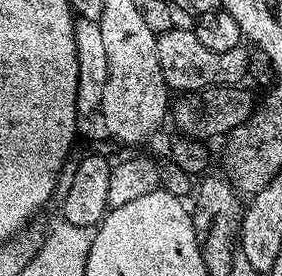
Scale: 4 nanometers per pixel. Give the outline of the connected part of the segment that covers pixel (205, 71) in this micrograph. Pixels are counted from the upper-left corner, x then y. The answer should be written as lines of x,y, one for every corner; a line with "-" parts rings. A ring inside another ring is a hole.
173,27
166,30
166,32
157,36
156,46
158,47
158,63
162,67
164,82
168,84
169,90
199,91
215,85
240,85
248,77
249,50
247,48
239,47
230,51
207,50
205,44
198,39
191,28
179,29
179,27

